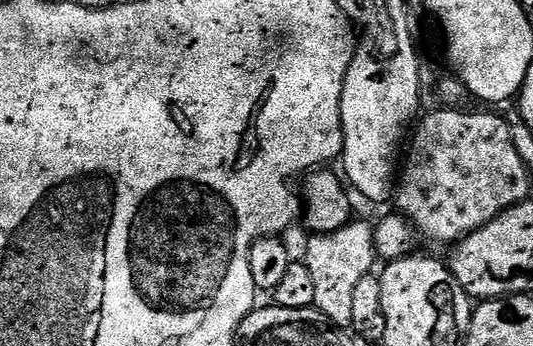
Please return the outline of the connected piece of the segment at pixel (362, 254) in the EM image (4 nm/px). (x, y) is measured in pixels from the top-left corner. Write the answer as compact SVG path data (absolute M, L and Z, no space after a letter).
M352 220L344 228L336 228L336 232L314 234L311 239L306 246L304 261L308 272L312 272L316 291L313 309L319 310L333 326L349 328L352 324L356 284L360 284L360 280L364 280L364 276L368 276L375 269L374 226Z

